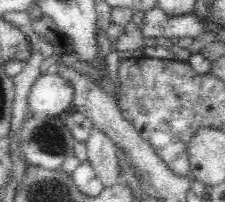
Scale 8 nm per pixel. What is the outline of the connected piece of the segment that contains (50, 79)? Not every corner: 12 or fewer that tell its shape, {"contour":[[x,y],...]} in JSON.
{"contour":[[42,73],[27,97],[28,111],[61,116],[73,87]]}

